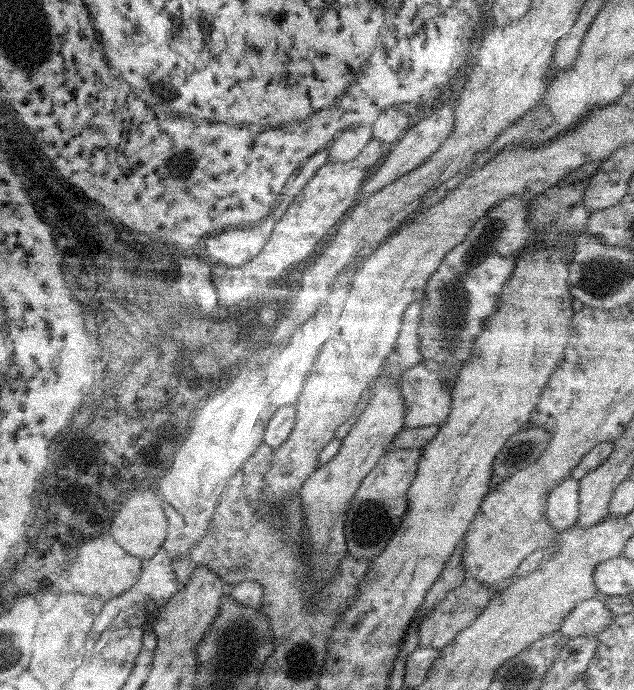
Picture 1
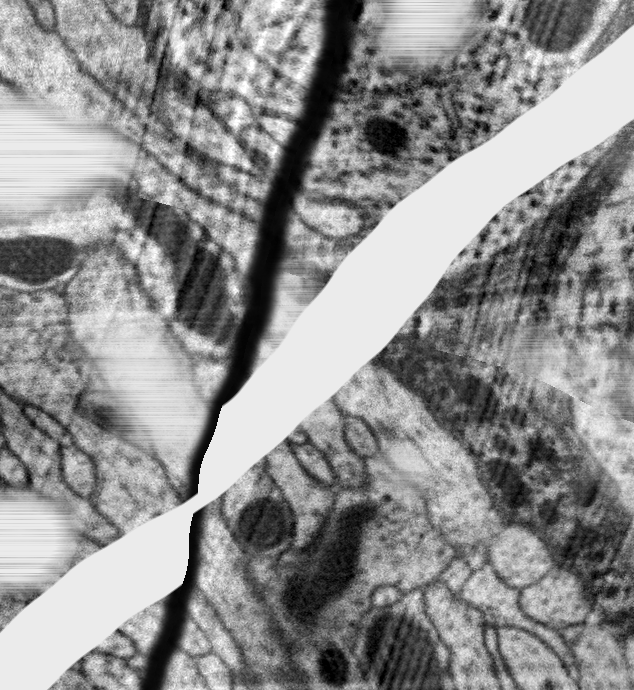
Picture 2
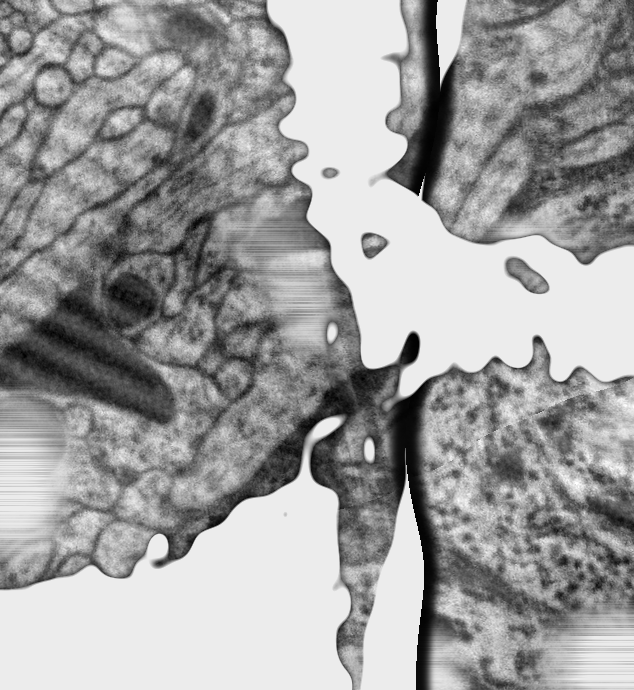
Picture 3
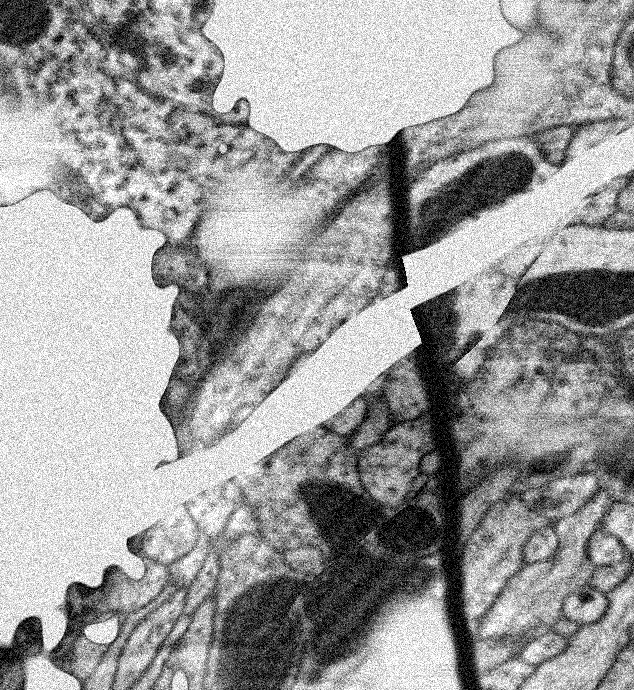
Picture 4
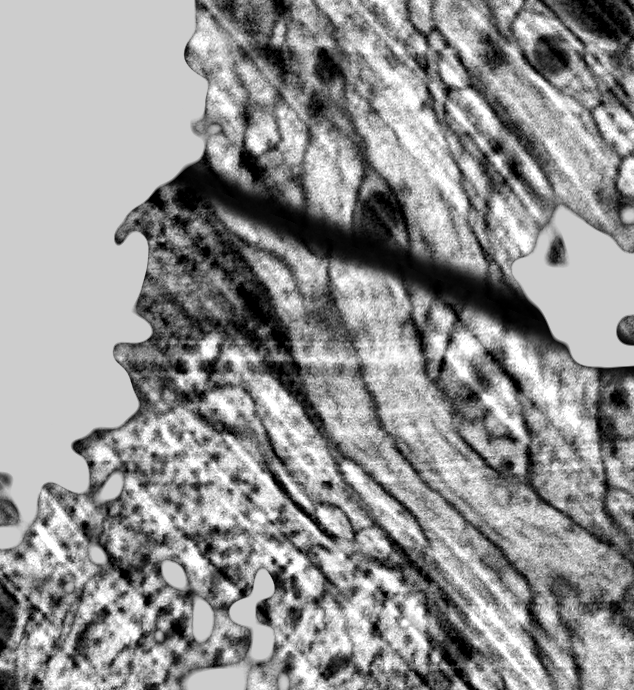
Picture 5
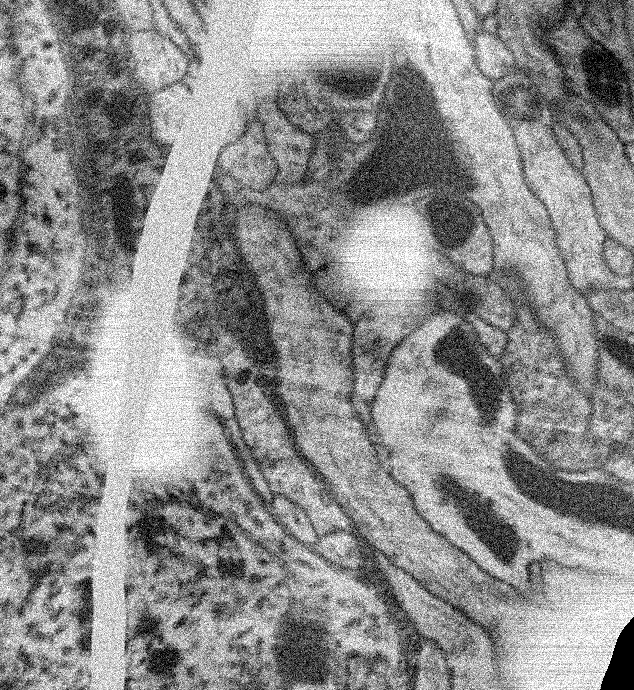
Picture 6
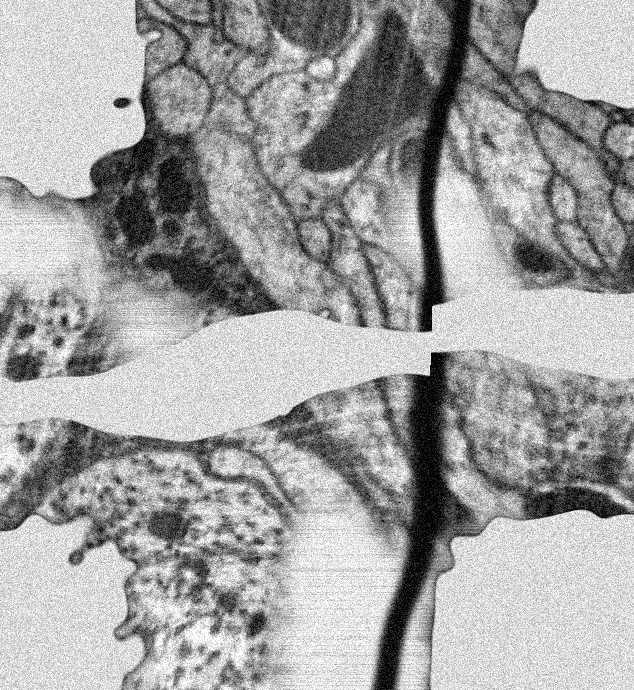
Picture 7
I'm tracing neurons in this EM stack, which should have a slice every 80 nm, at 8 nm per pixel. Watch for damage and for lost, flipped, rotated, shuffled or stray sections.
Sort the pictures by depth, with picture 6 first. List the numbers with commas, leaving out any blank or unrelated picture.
6, 4, 3, 7, 2, 1, 5

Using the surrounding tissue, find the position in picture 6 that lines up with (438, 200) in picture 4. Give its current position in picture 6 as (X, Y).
(444, 495)

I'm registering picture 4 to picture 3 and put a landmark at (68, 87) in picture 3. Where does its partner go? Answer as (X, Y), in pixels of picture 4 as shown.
(588, 590)

